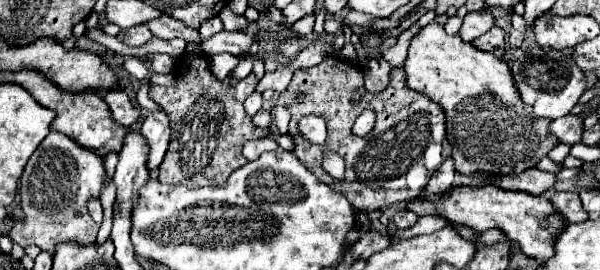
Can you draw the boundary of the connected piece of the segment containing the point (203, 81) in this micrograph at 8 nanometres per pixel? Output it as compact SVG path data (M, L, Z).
M182 54L176 60L178 84L172 88L150 86L150 98L158 102L170 118L172 138L170 148L160 164L160 182L184 184L190 188L224 184L226 178L248 160L242 156L242 146L254 138L266 138L270 128L258 128L244 112L244 100L256 90L258 78L246 76L234 86L224 86L210 70L206 54Z

